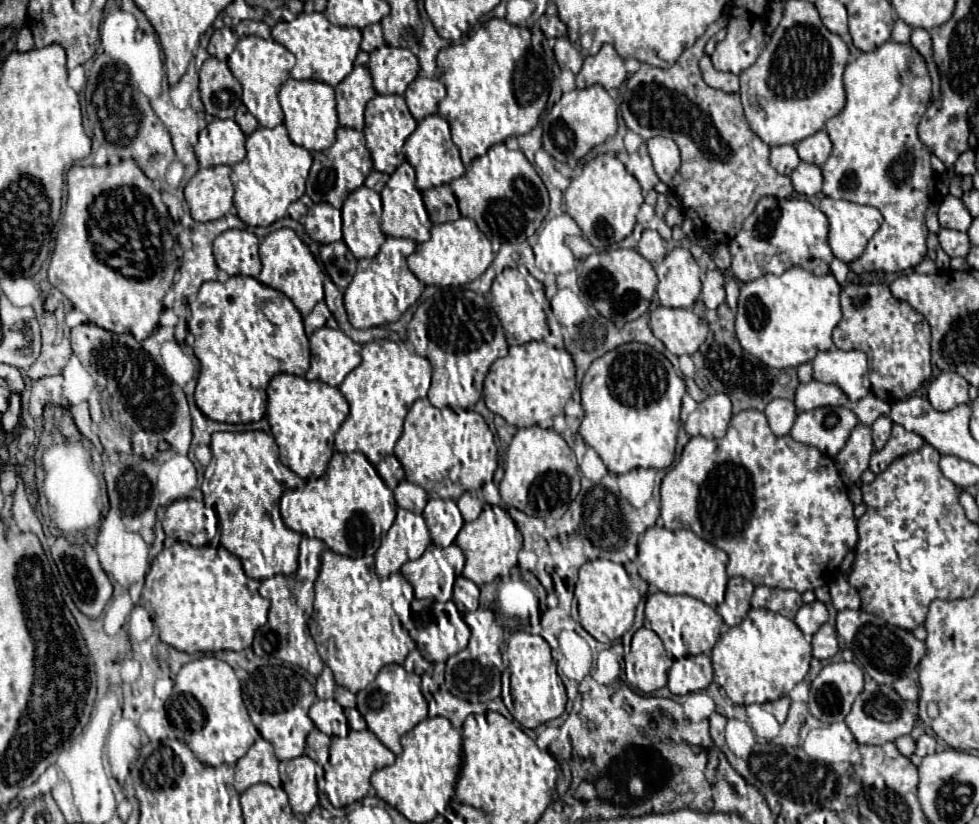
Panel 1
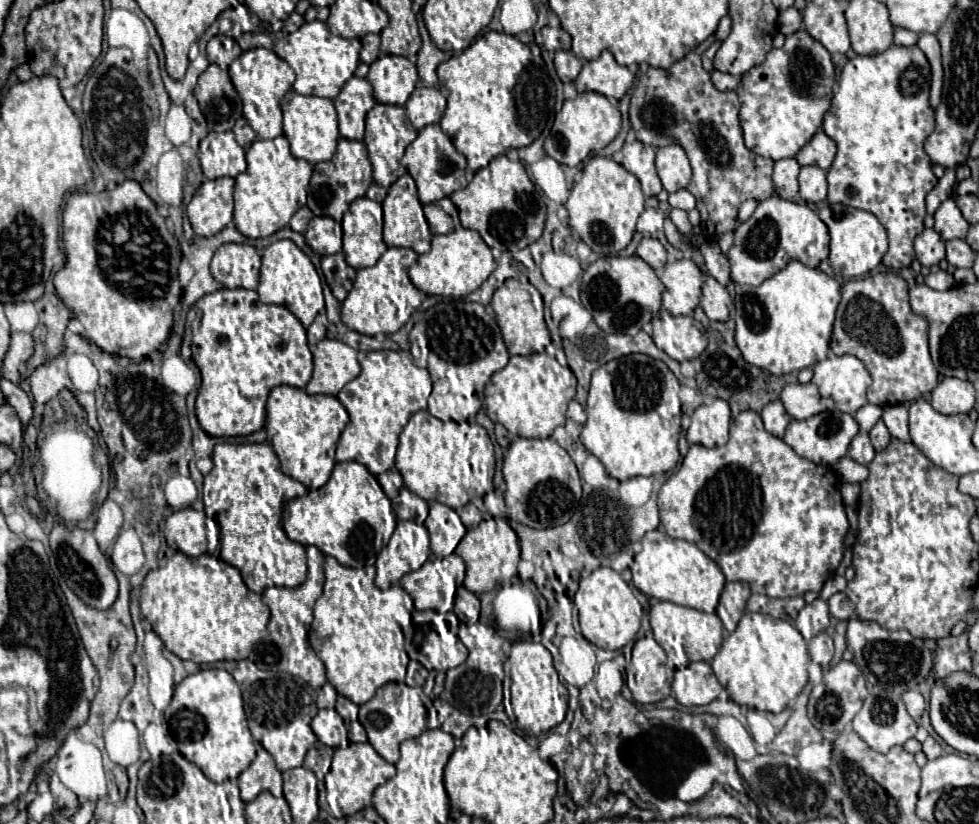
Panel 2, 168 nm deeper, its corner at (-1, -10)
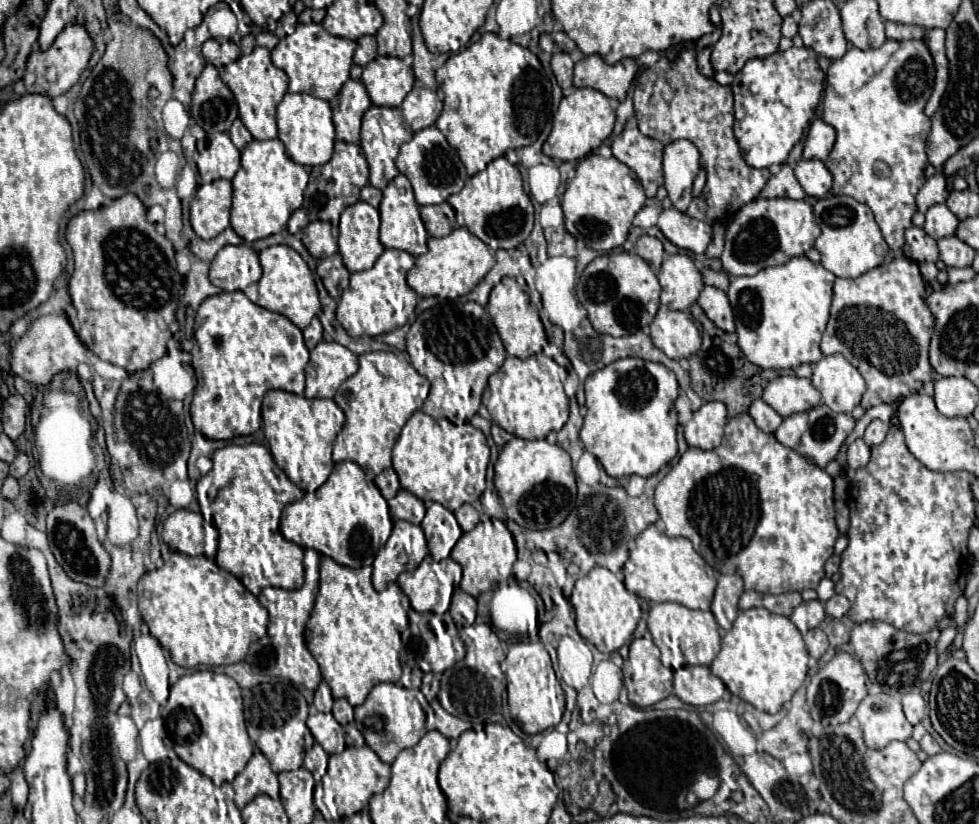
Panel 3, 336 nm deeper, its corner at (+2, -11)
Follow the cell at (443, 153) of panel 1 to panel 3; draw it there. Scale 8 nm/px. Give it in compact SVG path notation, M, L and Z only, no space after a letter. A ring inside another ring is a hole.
M427 127L417 131L409 143L401 145L401 153L395 163L397 163L397 169L405 177L409 177L413 185L415 201L419 205L437 205L447 201L447 197L453 193L459 193L465 181L469 179L457 151L447 143L447 139L437 127Z

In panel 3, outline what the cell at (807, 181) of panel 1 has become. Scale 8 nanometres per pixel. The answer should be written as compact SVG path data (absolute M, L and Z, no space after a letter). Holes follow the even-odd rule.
M801 159L795 165L795 177L803 185L805 193L811 195L811 197L821 199L821 197L825 197L831 191L833 177L831 177L829 169L825 167L825 161L819 161L819 159Z

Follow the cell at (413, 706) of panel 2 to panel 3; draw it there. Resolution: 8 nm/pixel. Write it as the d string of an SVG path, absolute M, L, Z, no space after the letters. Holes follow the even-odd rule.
M379 683L371 689L365 703L355 707L355 725L361 729L365 743L377 753L377 757L385 763L393 763L397 753L417 745L417 741L425 735L425 718L430 708L428 701L420 689L408 689L395 683Z

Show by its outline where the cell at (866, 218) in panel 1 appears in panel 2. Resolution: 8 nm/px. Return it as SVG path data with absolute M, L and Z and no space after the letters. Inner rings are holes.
M826 204L820 208L820 218L830 230L830 266L842 280L864 276L880 264L888 248L888 234L874 214L842 204Z

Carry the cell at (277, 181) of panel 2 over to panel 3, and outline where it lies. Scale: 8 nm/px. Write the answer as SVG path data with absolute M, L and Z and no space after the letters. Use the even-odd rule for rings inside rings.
M279 139L251 141L241 151L241 167L233 177L233 207L231 227L247 243L279 233L287 227L293 211L303 203L303 191L307 187L309 173L303 165L295 163Z

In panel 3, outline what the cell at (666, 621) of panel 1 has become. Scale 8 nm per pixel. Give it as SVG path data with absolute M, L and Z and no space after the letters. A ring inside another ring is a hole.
M657 603L649 611L647 625L655 645L661 649L661 661L671 673L687 665L711 665L713 657L721 649L719 625L713 621L711 611L693 611L679 603Z

